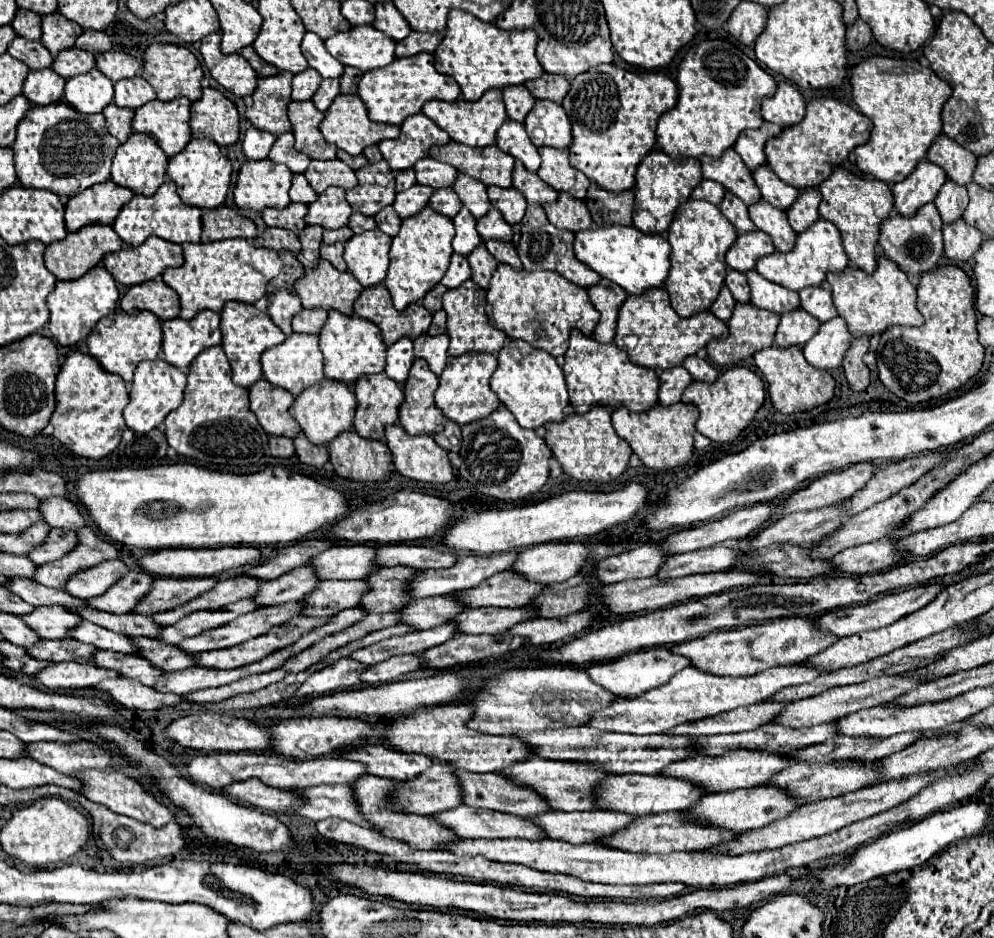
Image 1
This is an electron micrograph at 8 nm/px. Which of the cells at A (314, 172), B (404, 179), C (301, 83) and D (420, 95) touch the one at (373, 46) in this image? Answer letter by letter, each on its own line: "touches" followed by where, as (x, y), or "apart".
A: apart
B: apart
C: apart
D: touches (381, 66)

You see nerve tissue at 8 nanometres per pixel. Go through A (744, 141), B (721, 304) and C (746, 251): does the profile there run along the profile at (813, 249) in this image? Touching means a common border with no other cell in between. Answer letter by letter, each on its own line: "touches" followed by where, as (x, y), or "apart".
A: apart
B: apart
C: touches (763, 256)

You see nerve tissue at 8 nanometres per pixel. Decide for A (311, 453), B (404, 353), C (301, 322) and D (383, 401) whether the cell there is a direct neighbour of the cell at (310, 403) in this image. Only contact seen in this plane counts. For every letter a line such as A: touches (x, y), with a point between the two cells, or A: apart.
A: touches (311, 440)
B: apart
C: apart
D: touches (355, 408)

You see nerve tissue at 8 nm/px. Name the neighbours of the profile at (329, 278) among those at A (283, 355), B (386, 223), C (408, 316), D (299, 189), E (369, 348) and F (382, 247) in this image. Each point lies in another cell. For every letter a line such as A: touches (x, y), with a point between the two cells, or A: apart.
A: apart
B: apart
C: touches (355, 300)
D: apart
E: touches (340, 312)
F: touches (355, 278)

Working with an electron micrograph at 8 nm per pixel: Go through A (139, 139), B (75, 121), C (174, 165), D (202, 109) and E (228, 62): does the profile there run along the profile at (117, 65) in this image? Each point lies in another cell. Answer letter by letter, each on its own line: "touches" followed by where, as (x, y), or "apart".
A: apart
B: apart
C: apart
D: apart
E: apart

